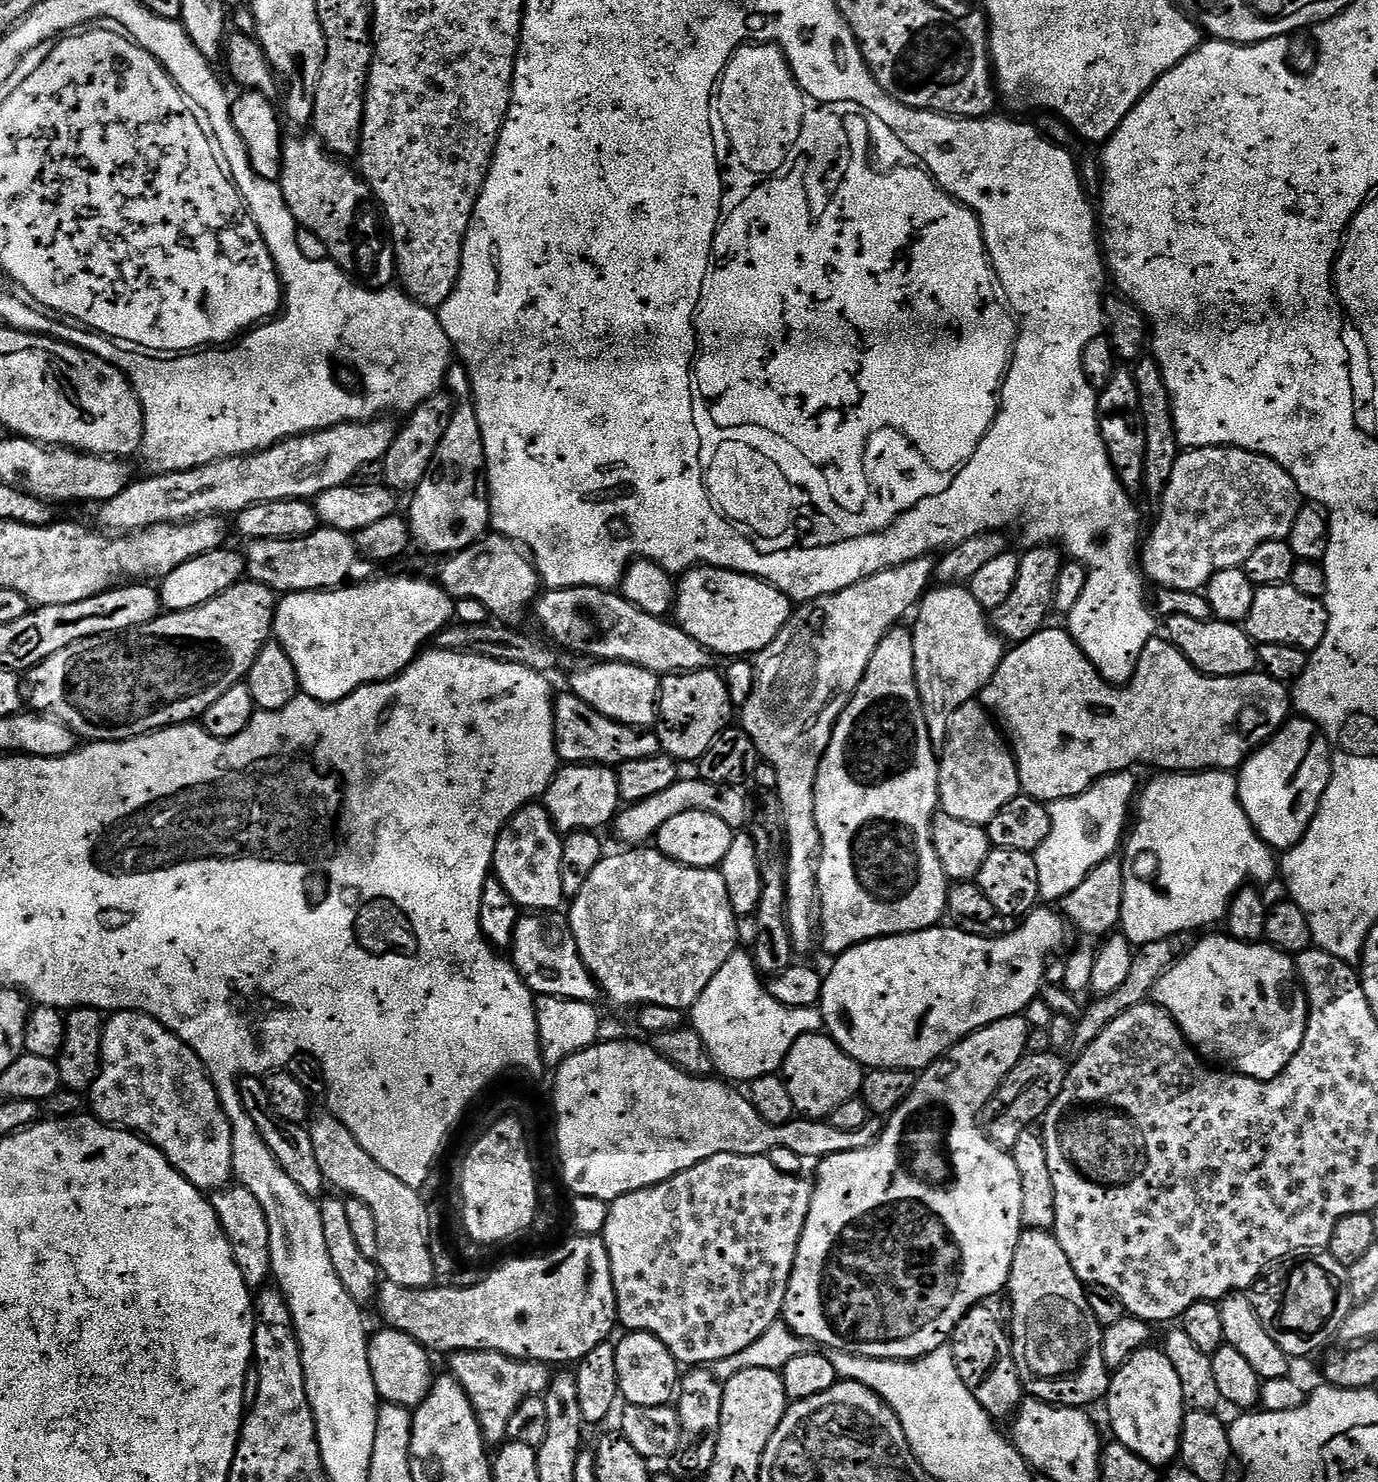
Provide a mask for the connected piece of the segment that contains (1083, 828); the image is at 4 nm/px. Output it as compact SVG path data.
M1125 770L1111 772L1110 775L1095 780L1082 794L1071 796L1065 800L1051 801L1048 810L1052 823L1050 838L1046 838L1046 842L1042 842L1042 846L1038 846L1038 850L1034 853L1038 862L1038 890L1041 901L1063 901L1065 896L1082 885L1083 880L1096 866L1121 851L1119 849L1120 839L1124 836L1124 827L1128 824L1128 811L1132 808L1132 799L1135 798L1136 791L1138 791L1136 778L1132 776L1131 771Z

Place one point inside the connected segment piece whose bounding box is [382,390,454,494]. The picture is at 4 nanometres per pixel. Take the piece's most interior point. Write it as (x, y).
(408, 462)

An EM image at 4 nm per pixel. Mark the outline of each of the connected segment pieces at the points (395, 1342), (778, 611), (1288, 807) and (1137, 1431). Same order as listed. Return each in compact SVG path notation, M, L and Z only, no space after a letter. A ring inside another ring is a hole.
M387 1326L381 1329L381 1332L373 1331L368 1341L370 1374L374 1374L376 1392L383 1403L414 1410L432 1389L434 1371L432 1372L432 1364L428 1361L429 1349L398 1330Z
M689 568L676 586L675 623L717 657L748 658L759 654L778 638L793 611L793 600L782 590L757 576L731 572L729 568Z
M1303 718L1285 720L1278 731L1240 765L1240 801L1254 830L1269 848L1287 850L1300 841L1322 802L1322 794L1326 794L1331 777L1332 746L1314 721Z
M1145 1346L1134 1352L1126 1363L1115 1369L1111 1377L1106 1405L1112 1423L1115 1443L1126 1446L1147 1464L1161 1466L1180 1454L1180 1431L1184 1425L1186 1405L1182 1398L1182 1382L1170 1366L1170 1358L1159 1347Z

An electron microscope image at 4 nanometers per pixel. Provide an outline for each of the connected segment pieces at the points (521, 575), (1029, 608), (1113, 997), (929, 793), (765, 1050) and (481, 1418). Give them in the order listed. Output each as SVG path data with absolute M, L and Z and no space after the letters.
M499 534L485 535L470 547L453 552L441 564L444 565L440 568L438 583L449 596L456 600L482 602L499 623L509 626L519 625L527 612L529 615L542 591L535 563L513 541Z
M1032 546L1027 550L1028 553L1020 556L1018 582L1014 582L1014 591L1010 593L1010 598L1006 598L1006 602L995 608L990 616L996 633L1013 645L1034 638L1034 634L1038 634L1040 629L1049 623L1048 611L1050 613L1053 611L1056 602L1056 587L1062 567L1062 559L1060 560L1062 552L1059 547Z
M1182 932L1166 938L1158 938L1149 944L1139 945L1138 951L1132 957L1130 974L1126 977L1126 982L1122 982L1122 986L1118 986L1118 990L1114 990L1114 994L1096 996L1093 1004L1089 1008L1087 1005L1081 1011L1076 1020L1076 1033L1071 1047L1076 1050L1089 1048L1094 1042L1094 1038L1098 1038L1098 1034L1102 1034L1102 1030L1106 1030L1106 1026L1110 1026L1110 1022L1114 1022L1114 1018L1126 1014L1126 1010L1130 1010L1134 1006L1145 1003L1151 997L1162 974L1166 974L1166 970L1170 970L1177 960L1188 951L1189 947L1189 937Z
M907 627L891 628L878 642L870 666L832 731L814 790L820 854L816 885L820 895L818 940L831 954L883 936L937 927L948 911L950 881L932 841L932 820L940 808L940 761L926 726L914 674L914 642Z
M737 950L722 962L722 970L710 978L710 986L702 990L698 1002L692 1005L690 1024L702 1034L702 1042L706 1042L710 1058L714 1058L716 1072L725 1081L751 1082L779 1073L784 1067L786 1054L790 1054L790 1046L807 1032L821 1031L824 1016L819 1007L782 1006L782 1002L768 993L751 951Z
M454 1352L450 1360L450 1374L460 1383L462 1390L466 1390L485 1441L492 1446L505 1443L510 1418L521 1402L527 1396L543 1396L548 1390L550 1368L546 1364L515 1360L497 1352Z

